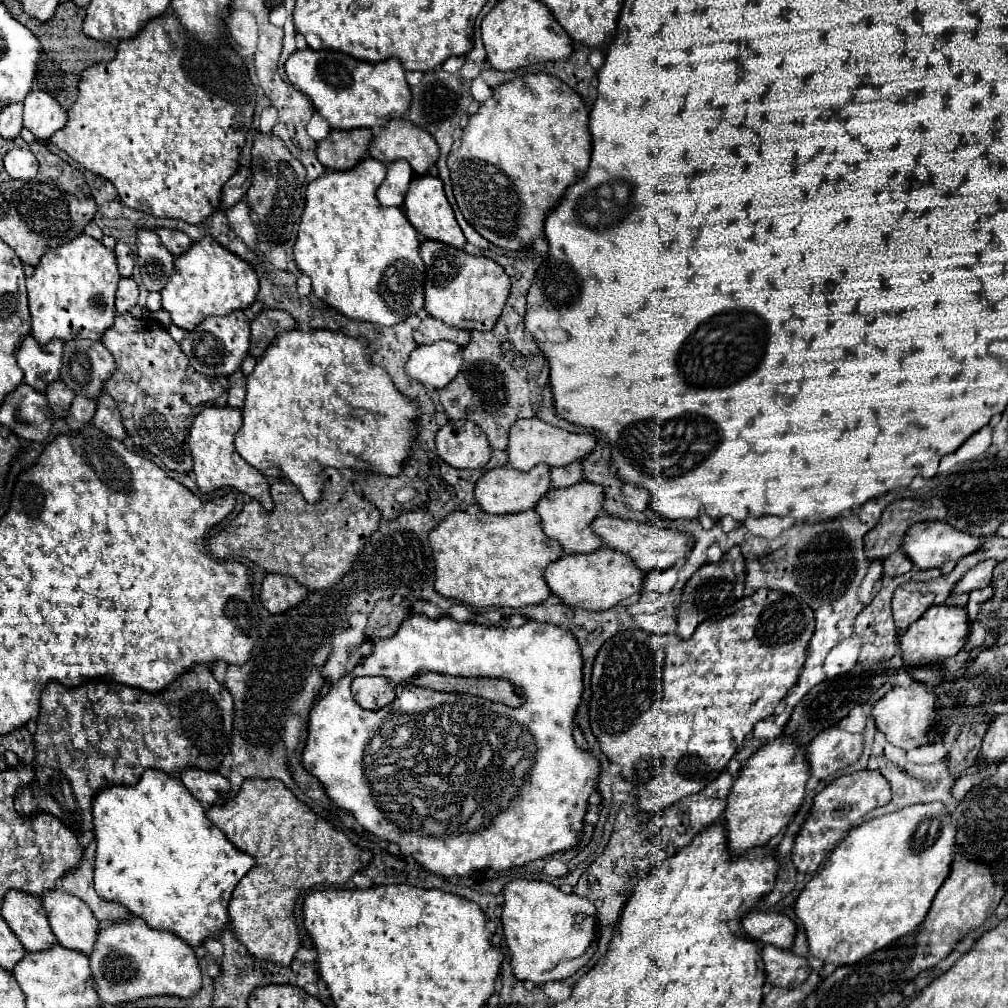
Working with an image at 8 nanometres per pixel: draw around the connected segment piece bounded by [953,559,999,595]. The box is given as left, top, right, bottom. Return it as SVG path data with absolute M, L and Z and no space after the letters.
M989 559L989 561L979 563L977 567L973 567L973 569L957 583L957 587L955 587L953 593L959 595L959 593L969 593L969 591L973 591L973 589L983 589L983 587L987 587L987 585L991 583L993 569L995 569L997 563L999 563L999 561Z

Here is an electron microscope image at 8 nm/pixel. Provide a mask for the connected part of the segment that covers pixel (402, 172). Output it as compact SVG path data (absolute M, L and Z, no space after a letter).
M403 159L391 163L387 167L387 179L377 189L379 203L385 207L401 207L411 179L413 179L413 169L409 167L409 163L405 163Z

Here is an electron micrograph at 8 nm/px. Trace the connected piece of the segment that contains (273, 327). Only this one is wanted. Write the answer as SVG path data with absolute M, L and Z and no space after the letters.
M263 309L255 321L251 321L251 349L249 355L255 359L263 357L267 347L285 331L295 329L295 319L279 309Z

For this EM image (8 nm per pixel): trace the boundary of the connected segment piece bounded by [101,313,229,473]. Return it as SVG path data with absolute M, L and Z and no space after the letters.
M121 313L101 341L117 359L117 371L105 383L105 391L117 401L127 435L137 447L161 459L167 469L189 473L193 469L189 449L193 417L205 405L225 407L229 387L219 387L223 383L221 377L205 377L193 371L189 359L181 355L167 329L153 319L137 319L131 313Z

